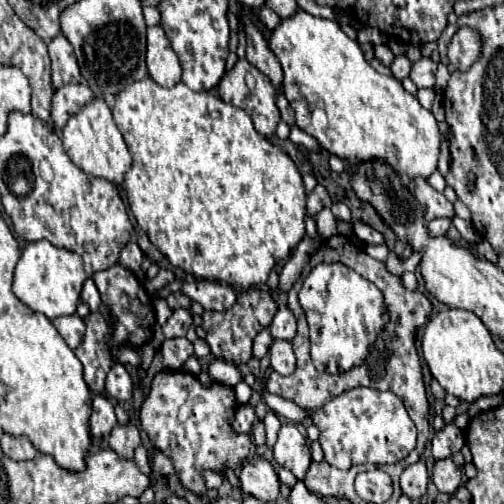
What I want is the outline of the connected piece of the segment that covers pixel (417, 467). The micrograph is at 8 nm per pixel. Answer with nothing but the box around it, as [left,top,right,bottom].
[400,460,428,500]

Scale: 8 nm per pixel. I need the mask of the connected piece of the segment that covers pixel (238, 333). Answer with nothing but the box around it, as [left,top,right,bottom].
[202,288,278,364]

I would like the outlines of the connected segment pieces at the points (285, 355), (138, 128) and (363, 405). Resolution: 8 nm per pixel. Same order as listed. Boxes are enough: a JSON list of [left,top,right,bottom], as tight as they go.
[[268,340,296,374],[112,76,306,288],[312,388,416,470]]

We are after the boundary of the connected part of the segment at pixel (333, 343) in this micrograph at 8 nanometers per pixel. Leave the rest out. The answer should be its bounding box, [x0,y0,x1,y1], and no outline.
[298,264,390,374]

